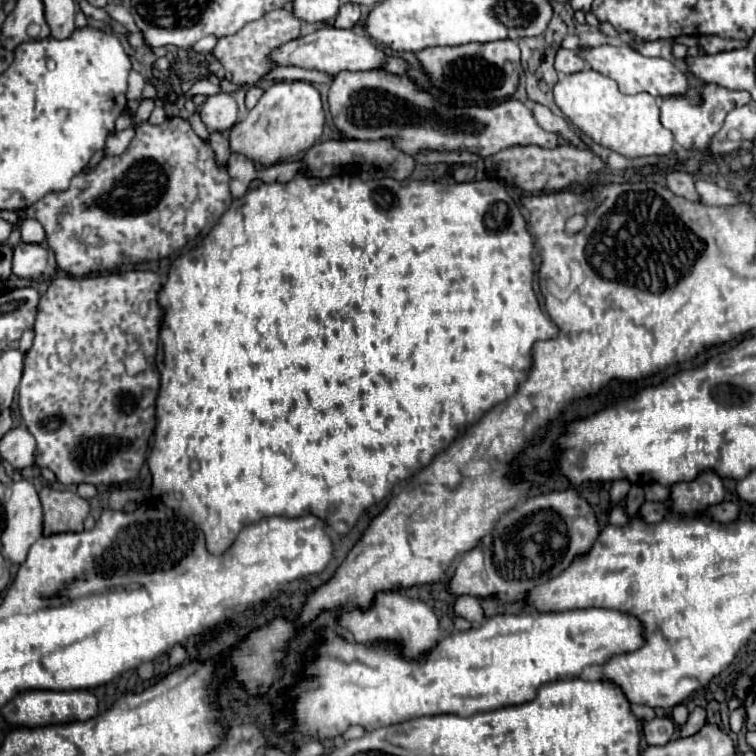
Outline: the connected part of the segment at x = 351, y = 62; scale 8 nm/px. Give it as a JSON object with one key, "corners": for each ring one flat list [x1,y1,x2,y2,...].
{"corners":[[324,27,310,35,292,39,290,43,284,43,282,47,276,47,270,53,274,67,304,67,304,69,316,69,326,71,332,75,338,75,340,71,370,71,382,65,384,51,376,47,360,29,342,31,338,27]]}

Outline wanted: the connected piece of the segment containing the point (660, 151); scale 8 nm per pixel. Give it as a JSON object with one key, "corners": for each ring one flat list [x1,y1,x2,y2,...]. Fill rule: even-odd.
{"corners":[[584,69,580,73,560,77,554,85,554,101,576,129,586,133,594,143,624,157,668,155,672,151,674,135,662,127,658,101,650,93,624,95,618,91,614,79,592,69]]}

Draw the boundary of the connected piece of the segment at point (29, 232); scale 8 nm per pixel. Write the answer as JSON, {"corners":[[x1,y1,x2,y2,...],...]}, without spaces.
{"corners":[[24,219,20,233,22,233,22,239,26,243,38,243,38,245,46,243,46,231,36,219]]}

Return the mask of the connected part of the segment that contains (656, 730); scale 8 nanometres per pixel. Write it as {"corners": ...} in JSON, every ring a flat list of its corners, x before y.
{"corners":[[656,717,644,725,644,737,648,745,666,745,674,735,674,723,668,717]]}

